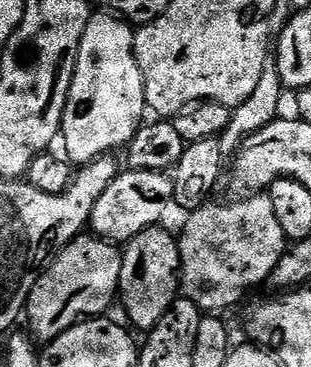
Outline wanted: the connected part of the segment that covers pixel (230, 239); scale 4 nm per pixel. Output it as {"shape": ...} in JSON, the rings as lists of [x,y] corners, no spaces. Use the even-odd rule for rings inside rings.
{"shape":[[[248,194],[243,198],[236,198],[233,204],[216,204],[200,208],[196,212],[191,213],[187,217],[188,225],[184,228],[184,233],[179,233],[178,243],[180,246],[180,286],[182,289],[183,299],[192,300],[205,313],[220,314],[223,313],[223,308],[232,308],[251,288],[256,288],[260,283],[267,281],[273,270],[278,266],[278,262],[283,258],[286,251],[286,237],[282,230],[282,225],[279,224],[278,218],[274,215],[274,202],[271,195],[268,194]]]}

